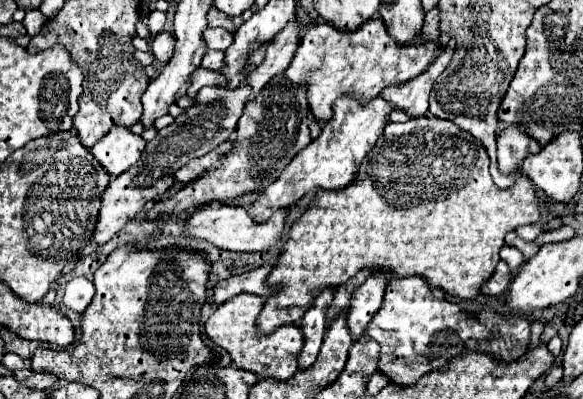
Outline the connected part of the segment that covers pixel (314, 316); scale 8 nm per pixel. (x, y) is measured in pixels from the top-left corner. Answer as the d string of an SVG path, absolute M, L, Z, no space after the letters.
M325 289L325 293L321 293L317 297L313 307L303 317L301 331L303 331L305 345L303 345L301 353L297 355L299 369L307 369L317 359L319 347L321 347L321 341L323 341L323 335L325 335L325 313L327 313L327 309L331 305L333 293L335 293L333 289Z

